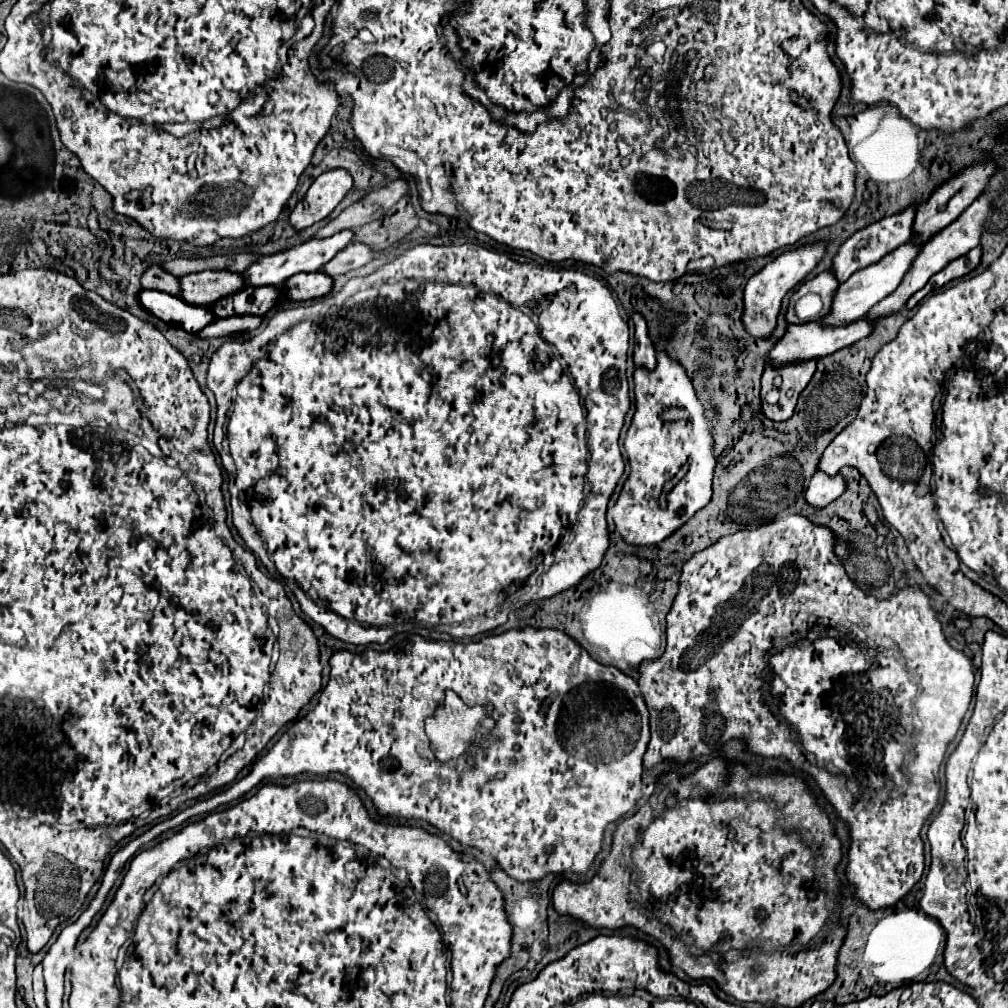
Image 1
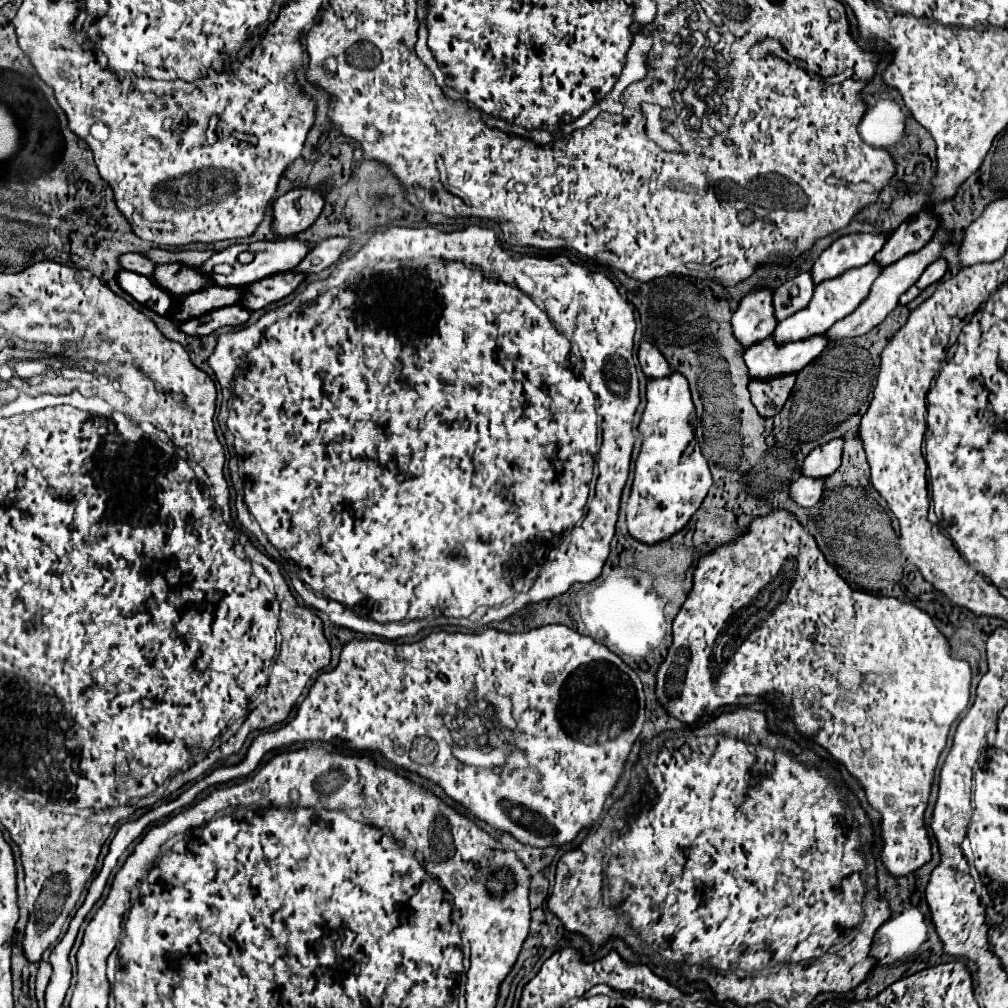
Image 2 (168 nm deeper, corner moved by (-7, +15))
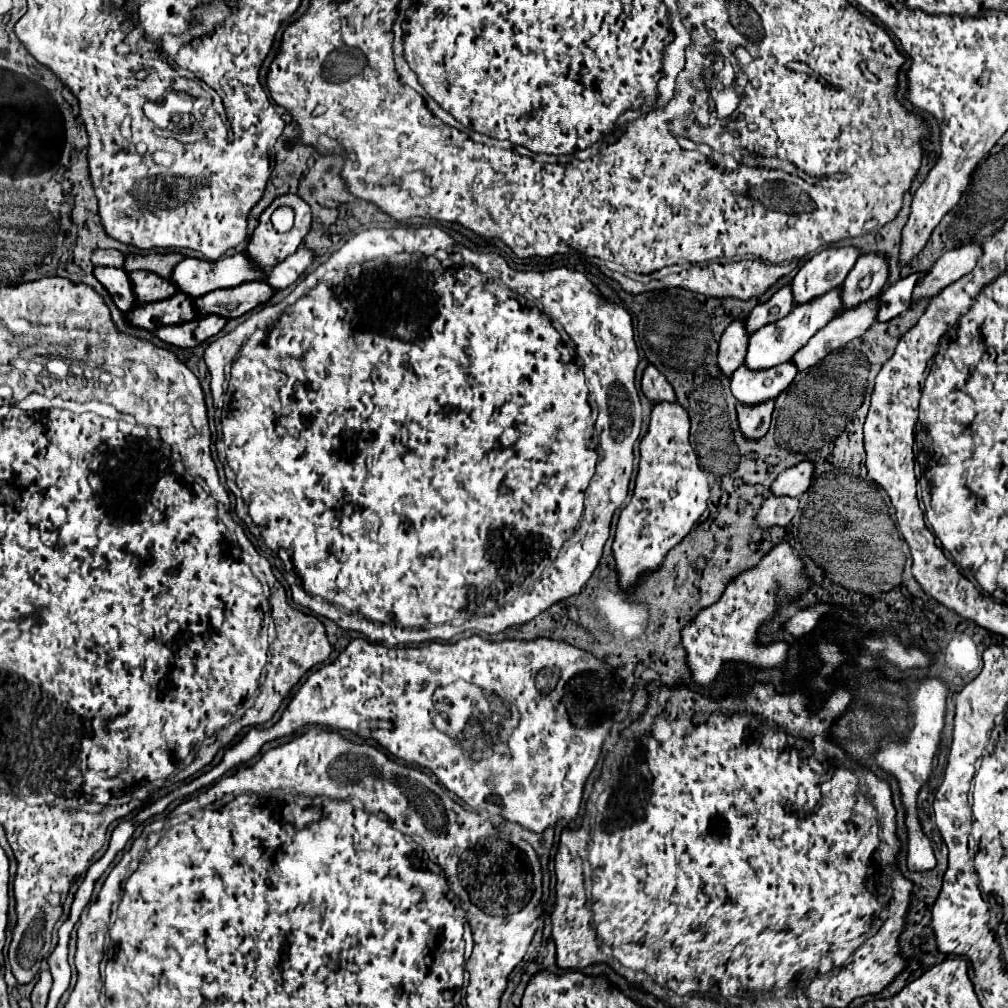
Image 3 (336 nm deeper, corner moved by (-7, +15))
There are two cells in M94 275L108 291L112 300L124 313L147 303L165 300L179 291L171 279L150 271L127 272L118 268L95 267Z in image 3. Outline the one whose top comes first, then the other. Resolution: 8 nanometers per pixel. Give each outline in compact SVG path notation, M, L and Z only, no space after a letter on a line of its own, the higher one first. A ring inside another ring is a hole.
M100 266L94 268L94 275L120 311L130 313L131 309L139 307L140 304L136 303L136 297L132 293L132 283L131 279L128 279L127 271Z
M134 270L128 272L128 279L131 279L132 293L136 297L136 303L147 304L157 303L158 300L165 300L179 291L171 279L162 278L150 271Z

